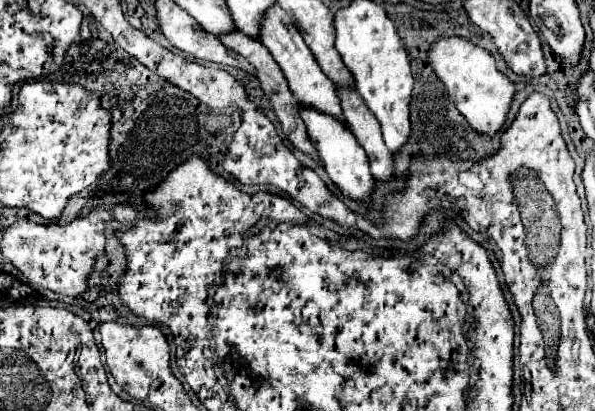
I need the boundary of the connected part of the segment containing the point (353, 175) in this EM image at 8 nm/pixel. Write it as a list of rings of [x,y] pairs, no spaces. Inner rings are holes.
[[[299,105],[299,115],[305,121],[309,141],[313,143],[329,179],[341,189],[343,195],[347,195],[351,199],[369,199],[375,179],[369,173],[369,161],[365,157],[365,151],[357,145],[353,133],[337,117],[331,117],[327,113],[321,113],[307,105]]]

